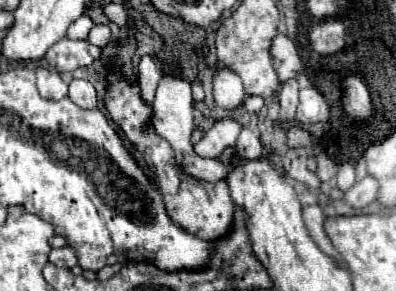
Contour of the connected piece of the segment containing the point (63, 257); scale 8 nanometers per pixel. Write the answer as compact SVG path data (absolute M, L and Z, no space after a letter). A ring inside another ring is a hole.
M70 246L52 250L48 260L50 260L54 266L58 266L58 268L72 268L72 266L76 266L76 262L78 262L78 260L76 260L76 254L74 254L74 250L72 250Z

